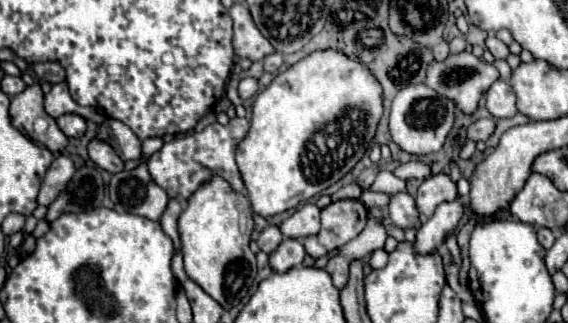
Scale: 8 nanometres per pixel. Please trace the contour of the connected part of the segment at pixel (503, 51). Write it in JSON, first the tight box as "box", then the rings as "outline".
{"box":[486,32,510,58],"outline":[[[488,32],[488,38],[486,38],[486,48],[494,54],[494,58],[506,58],[510,52],[508,52],[508,46],[496,38],[494,32]]]}

